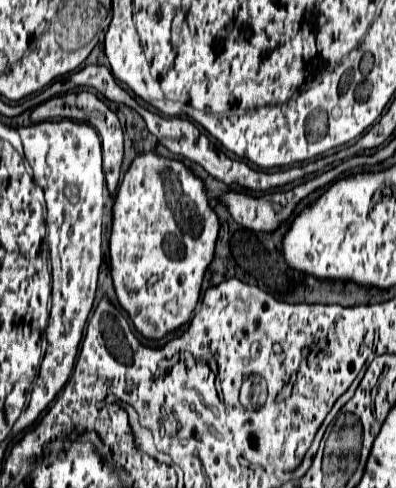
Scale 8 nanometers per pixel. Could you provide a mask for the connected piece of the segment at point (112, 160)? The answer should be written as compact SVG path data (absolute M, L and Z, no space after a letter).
M70 91L67 93L59 94L51 99L48 99L46 103L38 105L36 109L32 109L30 113L30 119L34 123L38 121L48 121L48 119L74 119L74 121L84 121L84 123L90 123L94 127L100 136L101 149L103 156L103 168L104 175L106 175L106 185L108 185L108 191L110 195L116 193L118 189L118 183L120 183L120 169L122 169L122 159L124 159L124 135L122 135L122 127L120 127L120 121L116 117L114 111L108 109L108 105L98 99L94 95L93 91Z

